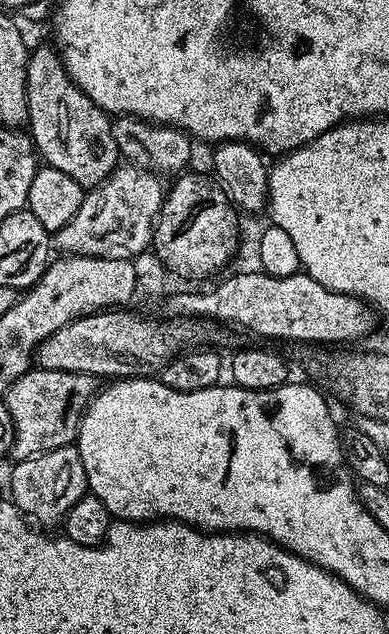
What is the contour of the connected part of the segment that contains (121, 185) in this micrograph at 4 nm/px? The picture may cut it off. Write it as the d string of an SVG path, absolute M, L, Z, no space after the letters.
M120 165L101 185L85 192L82 198L80 212L72 217L68 225L55 232L55 248L67 254L86 256L110 256L117 258L135 257L134 255L146 250L153 242L154 225L162 209L164 186L153 172L142 167Z

